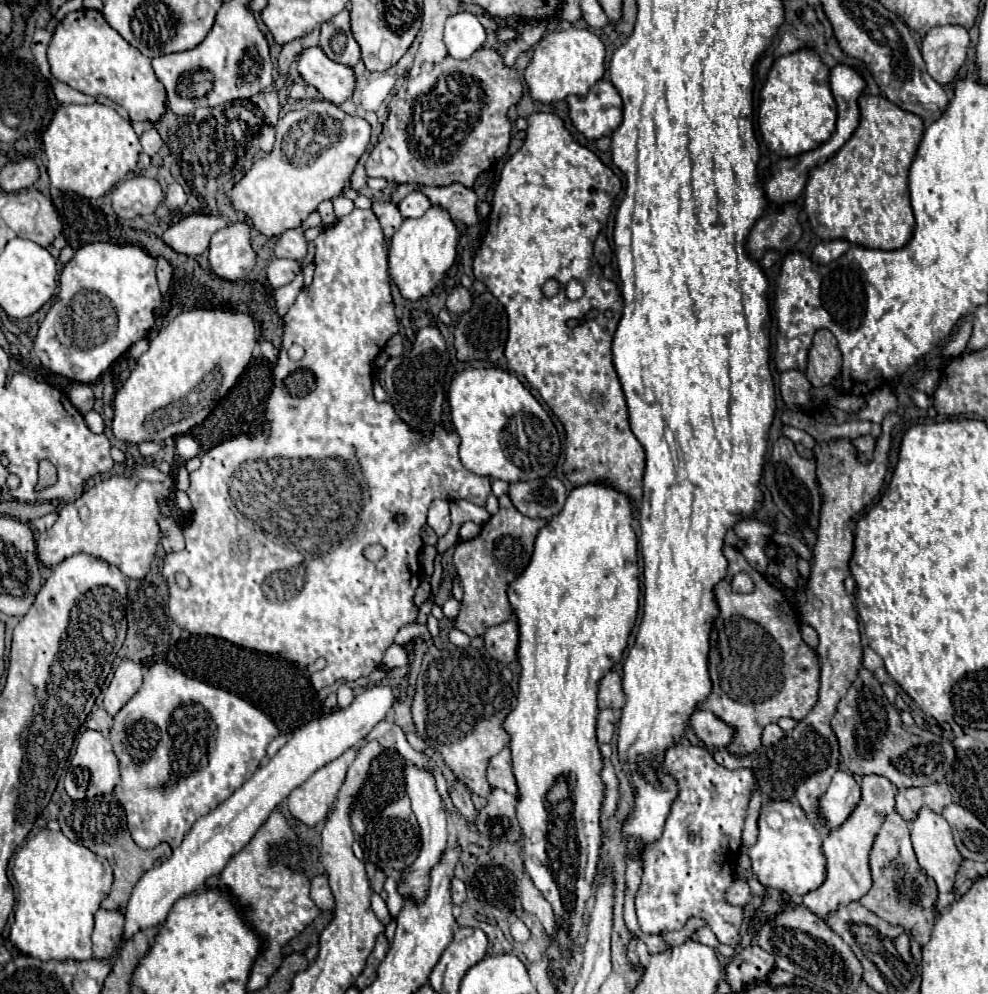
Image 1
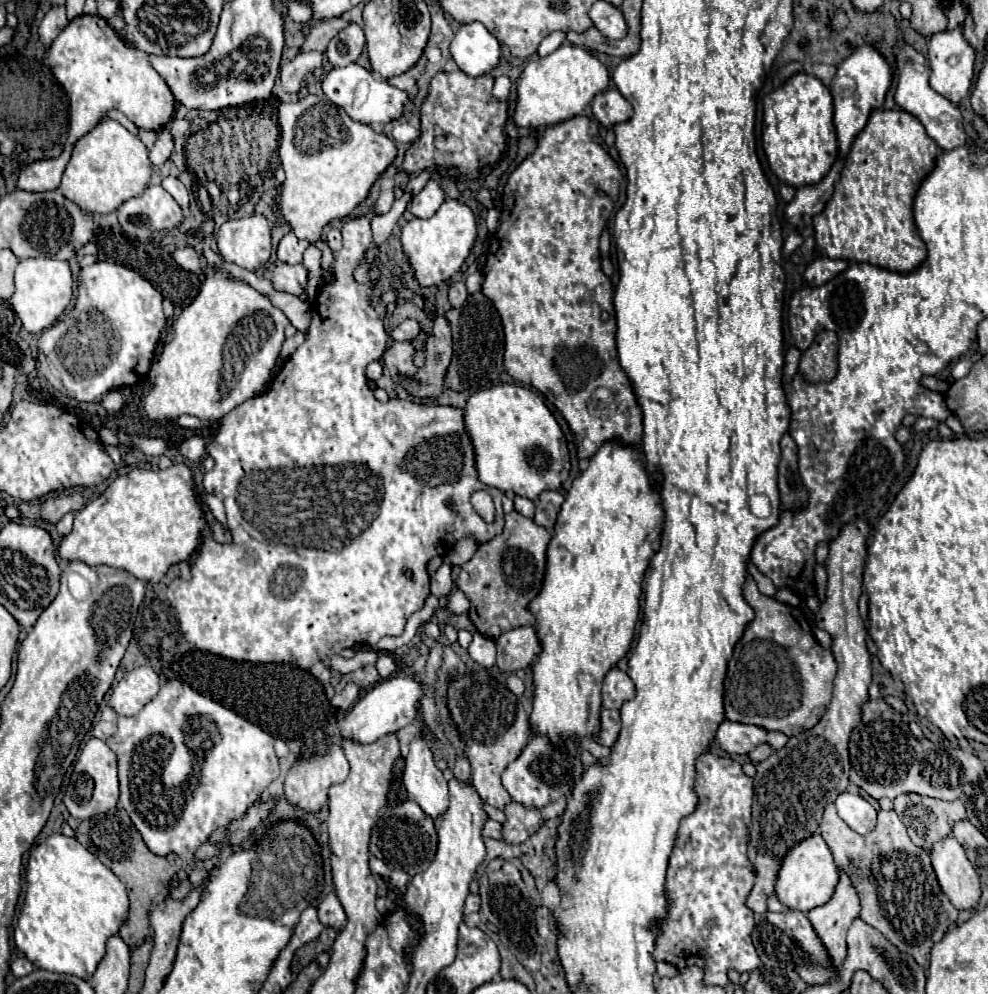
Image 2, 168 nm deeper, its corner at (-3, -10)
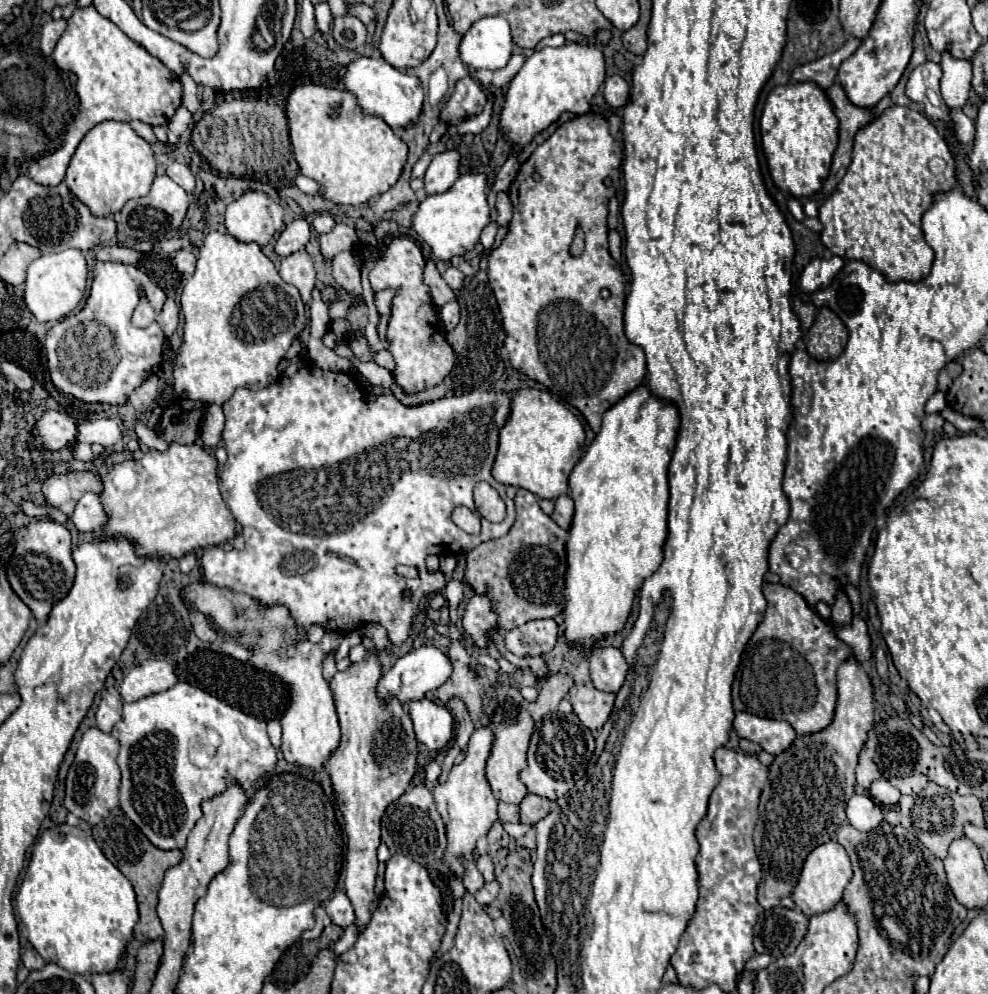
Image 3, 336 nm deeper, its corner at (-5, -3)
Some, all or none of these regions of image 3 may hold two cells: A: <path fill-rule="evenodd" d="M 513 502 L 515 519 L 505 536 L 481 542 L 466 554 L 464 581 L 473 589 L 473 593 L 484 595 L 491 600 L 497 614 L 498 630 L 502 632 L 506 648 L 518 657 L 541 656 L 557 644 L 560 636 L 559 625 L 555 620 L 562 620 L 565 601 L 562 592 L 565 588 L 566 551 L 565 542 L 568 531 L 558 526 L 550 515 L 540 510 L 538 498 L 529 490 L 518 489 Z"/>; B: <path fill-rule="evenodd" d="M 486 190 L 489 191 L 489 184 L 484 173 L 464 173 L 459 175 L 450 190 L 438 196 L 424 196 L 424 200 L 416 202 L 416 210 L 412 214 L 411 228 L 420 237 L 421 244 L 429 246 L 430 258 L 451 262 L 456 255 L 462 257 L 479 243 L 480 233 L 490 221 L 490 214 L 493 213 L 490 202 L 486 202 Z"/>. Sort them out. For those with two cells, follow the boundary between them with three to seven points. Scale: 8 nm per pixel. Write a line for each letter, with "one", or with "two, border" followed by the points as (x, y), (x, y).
A: two, border (554, 620), (551, 618), (536, 618), (502, 632)
B: one

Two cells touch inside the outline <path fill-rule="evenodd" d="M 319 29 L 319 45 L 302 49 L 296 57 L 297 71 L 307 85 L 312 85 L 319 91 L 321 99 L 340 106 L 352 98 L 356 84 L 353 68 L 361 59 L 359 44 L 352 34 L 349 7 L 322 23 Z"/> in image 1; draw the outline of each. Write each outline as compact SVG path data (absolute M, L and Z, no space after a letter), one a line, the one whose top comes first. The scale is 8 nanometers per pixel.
M349 7L334 15L320 26L319 48L329 60L354 68L361 59L359 44L355 41L350 24Z
M319 46L302 49L296 62L303 81L315 87L321 99L340 106L352 98L356 84L353 68L329 60Z

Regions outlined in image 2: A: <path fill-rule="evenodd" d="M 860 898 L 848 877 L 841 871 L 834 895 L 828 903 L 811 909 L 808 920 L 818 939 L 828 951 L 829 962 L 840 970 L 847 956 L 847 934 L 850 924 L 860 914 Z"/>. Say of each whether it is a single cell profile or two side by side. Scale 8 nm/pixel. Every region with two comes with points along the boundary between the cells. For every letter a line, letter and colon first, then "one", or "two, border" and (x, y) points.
A: one

